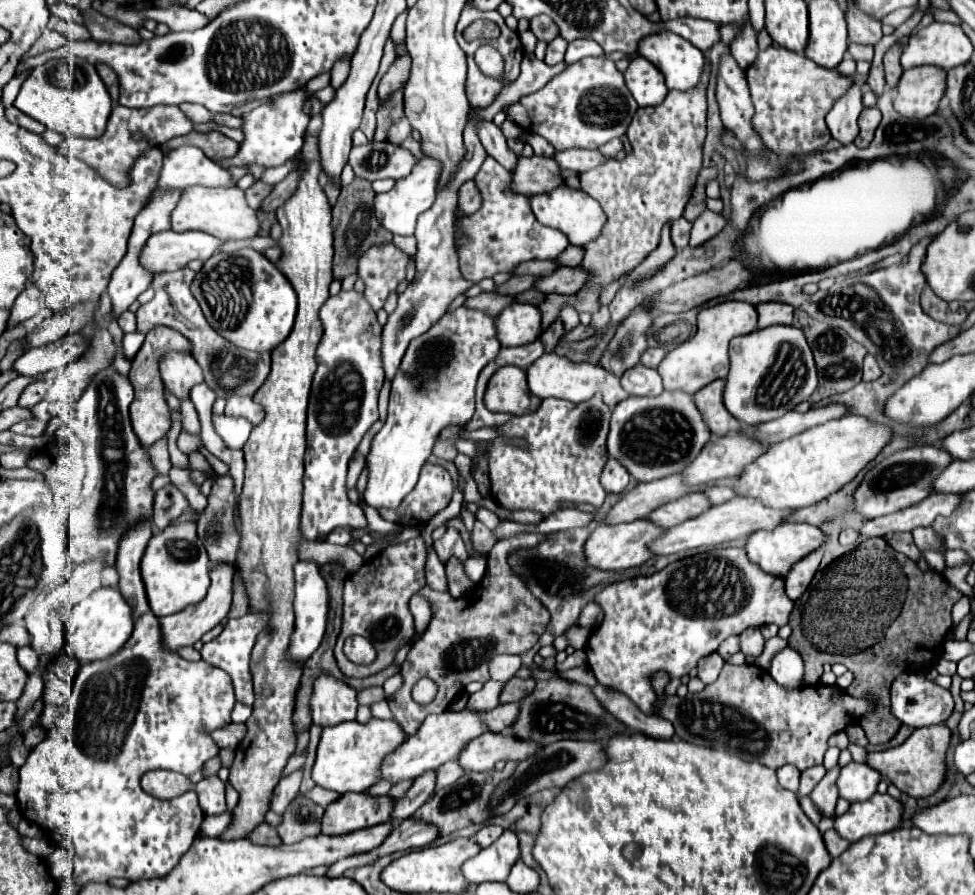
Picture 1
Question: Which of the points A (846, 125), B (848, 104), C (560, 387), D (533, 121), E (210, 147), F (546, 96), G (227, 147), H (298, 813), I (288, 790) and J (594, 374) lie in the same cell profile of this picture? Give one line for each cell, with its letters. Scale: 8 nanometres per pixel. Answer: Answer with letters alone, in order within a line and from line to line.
A B
C J
D F
E G
H
I

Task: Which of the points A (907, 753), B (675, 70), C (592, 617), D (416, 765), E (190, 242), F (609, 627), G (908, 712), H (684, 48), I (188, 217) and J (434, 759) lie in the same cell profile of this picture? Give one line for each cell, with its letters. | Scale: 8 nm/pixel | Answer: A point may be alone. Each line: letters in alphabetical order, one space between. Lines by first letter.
A
B H
C
D J
E
F
G
I

